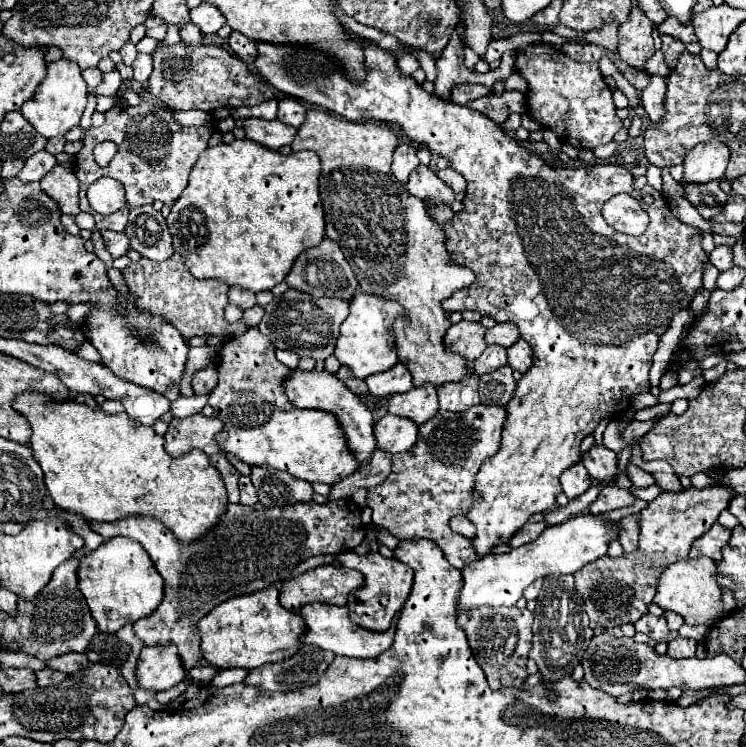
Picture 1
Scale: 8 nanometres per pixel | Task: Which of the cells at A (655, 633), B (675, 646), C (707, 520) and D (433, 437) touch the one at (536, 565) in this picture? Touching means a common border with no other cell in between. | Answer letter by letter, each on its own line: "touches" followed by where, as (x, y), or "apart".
A: apart
B: apart
C: touches (589, 562)
D: touches (471, 563)

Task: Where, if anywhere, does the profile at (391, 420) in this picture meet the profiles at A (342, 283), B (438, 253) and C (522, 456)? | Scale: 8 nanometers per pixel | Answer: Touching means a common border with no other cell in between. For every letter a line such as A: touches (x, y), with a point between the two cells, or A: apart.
A: apart
B: apart
C: apart

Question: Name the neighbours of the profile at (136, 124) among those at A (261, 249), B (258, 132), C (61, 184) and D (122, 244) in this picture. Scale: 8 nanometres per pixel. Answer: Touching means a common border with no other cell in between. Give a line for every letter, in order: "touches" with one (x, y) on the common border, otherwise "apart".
A: touches (188, 176)
B: apart
C: touches (79, 188)
D: touches (112, 230)

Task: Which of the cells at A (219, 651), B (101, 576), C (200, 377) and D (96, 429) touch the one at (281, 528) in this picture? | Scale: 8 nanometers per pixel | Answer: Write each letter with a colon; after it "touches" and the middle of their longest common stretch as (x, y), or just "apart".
A: touches (219, 604)
B: touches (153, 566)
C: apart
D: touches (163, 524)

